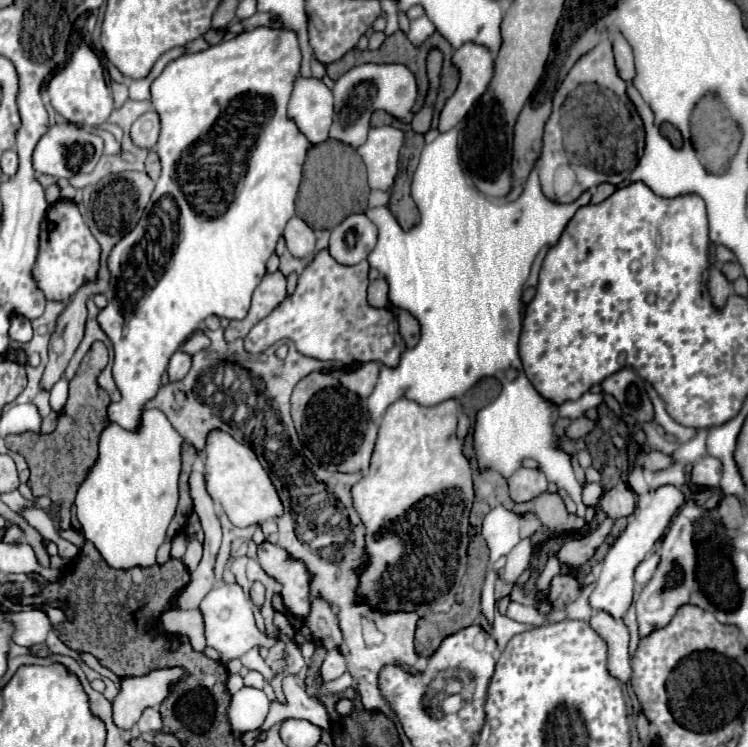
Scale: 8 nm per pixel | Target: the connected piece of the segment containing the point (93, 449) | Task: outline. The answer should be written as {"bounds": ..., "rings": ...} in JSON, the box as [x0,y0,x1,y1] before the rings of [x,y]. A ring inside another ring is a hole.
{"bounds":[6,341,110,529],"rings":[[[96,341],[86,357],[82,359],[74,379],[70,381],[70,395],[60,411],[58,427],[50,435],[42,433],[24,433],[24,435],[8,435],[6,445],[10,445],[12,451],[18,451],[26,457],[30,467],[30,479],[28,487],[32,489],[34,497],[48,495],[58,507],[60,507],[60,529],[72,529],[70,525],[70,507],[74,505],[74,497],[78,491],[78,485],[86,477],[88,469],[96,461],[98,455],[98,437],[100,431],[106,427],[106,407],[110,403],[110,395],[98,385],[98,375],[108,365],[108,351],[102,341]]]}

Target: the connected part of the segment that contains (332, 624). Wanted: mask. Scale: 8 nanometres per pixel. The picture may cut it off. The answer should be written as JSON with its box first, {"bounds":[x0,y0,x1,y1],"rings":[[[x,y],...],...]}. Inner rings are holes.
{"bounds":[302,599,342,649],"rings":[[[320,599],[312,601],[312,611],[310,611],[310,617],[302,625],[302,633],[308,641],[322,639],[322,647],[326,647],[326,649],[342,643],[336,615],[328,607],[328,603],[324,603]]]}

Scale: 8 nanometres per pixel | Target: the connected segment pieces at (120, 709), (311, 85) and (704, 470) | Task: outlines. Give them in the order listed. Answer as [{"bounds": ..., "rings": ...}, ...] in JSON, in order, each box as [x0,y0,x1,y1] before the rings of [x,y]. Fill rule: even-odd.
[{"bounds":[112,667,186,729],"rings":[[[180,667],[150,671],[144,677],[122,679],[118,695],[112,699],[112,719],[118,729],[132,729],[146,707],[158,707],[172,683],[186,673]]]},{"bounds":[288,77,334,145],"rings":[[[298,77],[288,105],[288,115],[312,145],[326,141],[334,115],[332,91],[318,79]]]},{"bounds":[692,457,722,487],"rings":[[[702,457],[692,469],[692,481],[700,487],[718,487],[722,475],[722,463],[716,457]]]}]

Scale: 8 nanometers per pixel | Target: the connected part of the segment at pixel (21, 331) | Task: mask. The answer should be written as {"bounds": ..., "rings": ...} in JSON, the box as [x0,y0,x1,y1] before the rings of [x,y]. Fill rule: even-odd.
{"bounds":[10,315,34,343],"rings":[[[12,315],[10,337],[12,337],[14,341],[22,341],[22,343],[26,343],[26,341],[32,339],[32,335],[34,335],[34,331],[32,331],[32,323],[30,323],[30,319],[24,319],[22,315]]]}

